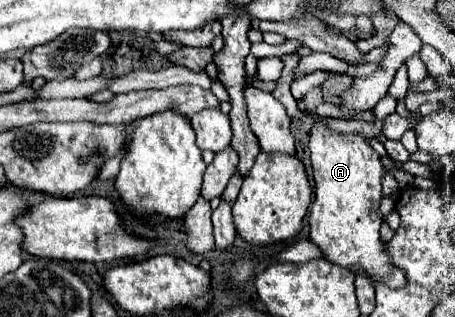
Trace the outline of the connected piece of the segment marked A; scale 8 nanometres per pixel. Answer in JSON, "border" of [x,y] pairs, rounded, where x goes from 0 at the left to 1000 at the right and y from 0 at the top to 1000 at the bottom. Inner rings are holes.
{"border":[[[701,375],[684,407],[679,470],[684,470],[684,521],[688,521],[688,565],[692,565],[692,634],[679,672],[679,716],[684,716],[679,754],[705,785],[710,811],[723,830],[736,830],[771,855],[780,874],[807,868],[820,893],[851,893],[851,905],[859,912],[886,905],[895,893],[895,874],[877,842],[864,836],[859,811],[851,804],[851,773],[833,754],[833,716],[842,703],[842,678],[833,666],[837,565],[846,552],[833,489],[807,457],[802,432],[723,413],[710,394],[710,375]]]}

